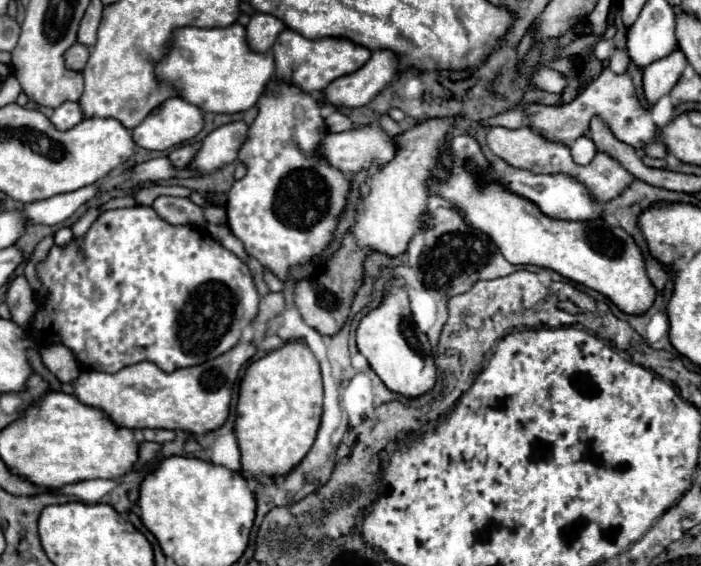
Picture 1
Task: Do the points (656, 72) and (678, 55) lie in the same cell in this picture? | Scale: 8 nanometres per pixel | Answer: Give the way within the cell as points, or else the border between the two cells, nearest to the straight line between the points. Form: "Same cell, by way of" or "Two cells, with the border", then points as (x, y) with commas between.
Same cell, by way of (667, 66)

